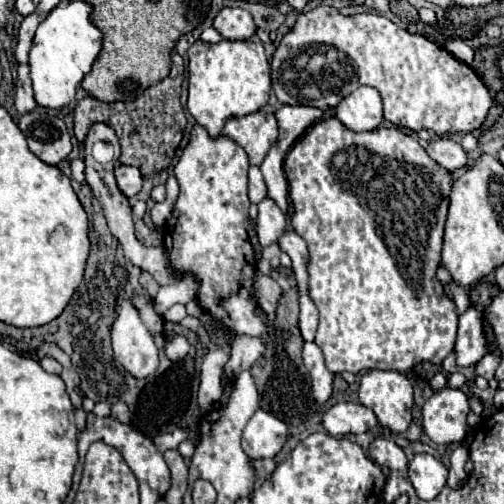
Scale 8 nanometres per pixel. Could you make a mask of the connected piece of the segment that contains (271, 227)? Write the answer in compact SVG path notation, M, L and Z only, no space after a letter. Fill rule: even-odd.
M263 198L257 206L259 206L257 236L259 236L261 248L267 248L269 244L277 242L277 238L283 234L287 226L287 218L271 198Z

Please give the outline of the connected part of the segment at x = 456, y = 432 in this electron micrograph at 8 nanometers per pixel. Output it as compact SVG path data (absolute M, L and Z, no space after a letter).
M459 388L435 392L423 406L423 430L435 444L461 442L467 432L469 398Z

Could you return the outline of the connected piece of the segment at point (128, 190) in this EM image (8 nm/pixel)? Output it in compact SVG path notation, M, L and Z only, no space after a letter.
M117 166L115 168L115 178L117 178L119 190L127 198L133 198L133 196L139 194L141 184L143 184L143 176L141 176L139 168L135 168L135 166Z

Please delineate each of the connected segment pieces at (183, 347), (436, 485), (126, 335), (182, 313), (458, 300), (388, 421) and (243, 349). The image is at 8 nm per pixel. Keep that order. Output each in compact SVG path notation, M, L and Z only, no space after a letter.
M173 336L173 338L167 338L167 358L171 358L173 362L185 358L185 354L189 352L189 342L183 338L183 336Z
M415 454L409 462L409 480L421 500L433 500L447 484L447 468L431 454Z
M117 298L117 304L121 308L111 331L114 358L131 376L147 378L159 366L159 350L131 302Z
M181 303L175 304L164 314L165 320L173 323L179 323L185 316L187 316L186 306Z
M451 280L449 282L449 290L451 290L451 296L453 296L455 304L457 304L457 312L463 314L469 308L469 296L467 296L465 288L461 284L457 284L455 280Z
M371 370L363 374L359 400L371 408L383 428L401 434L411 424L413 384L393 370Z
M237 334L233 336L233 342L231 342L231 358L225 366L225 374L229 378L235 378L239 372L247 370L253 366L253 362L263 354L265 350L265 338L263 336L243 336L243 334Z

